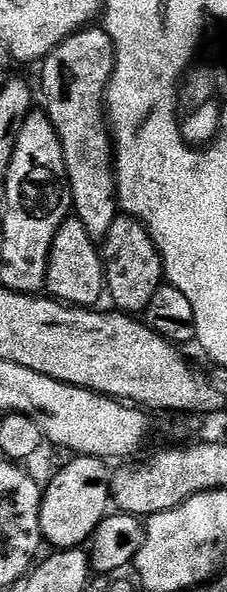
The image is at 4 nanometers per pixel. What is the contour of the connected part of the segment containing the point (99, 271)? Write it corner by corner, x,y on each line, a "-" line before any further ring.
73,216
60,224
60,232
56,232
56,240
52,240
48,272
46,273
46,290
49,297
66,303
68,306
94,308
98,301
104,298
106,289
106,271
102,264
99,243
80,224
80,220

